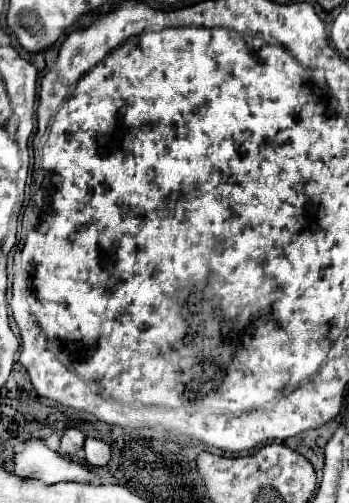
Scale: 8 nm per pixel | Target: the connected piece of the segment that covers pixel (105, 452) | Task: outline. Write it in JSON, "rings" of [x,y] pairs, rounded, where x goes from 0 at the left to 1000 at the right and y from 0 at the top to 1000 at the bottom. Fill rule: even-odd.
{"rings":[[[249,873],[244,877],[244,917],[261,928],[289,928],[307,924],[318,913],[318,893],[301,877],[289,873]]]}

